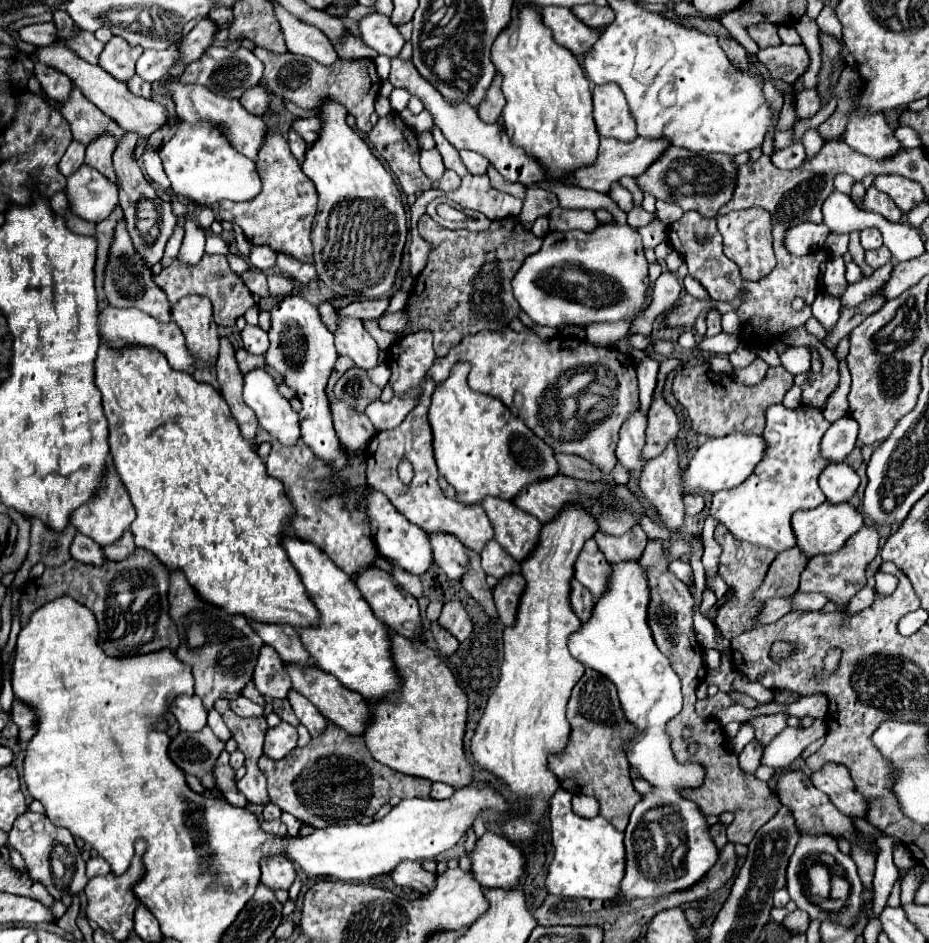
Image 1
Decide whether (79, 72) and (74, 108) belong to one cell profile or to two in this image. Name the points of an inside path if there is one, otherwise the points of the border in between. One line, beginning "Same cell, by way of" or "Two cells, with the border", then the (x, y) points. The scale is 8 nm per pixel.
Two cells, with the border (73, 87), (82, 92), (95, 107), (98, 107), (103, 113), (106, 113), (106, 116), (115, 120), (125, 131)

